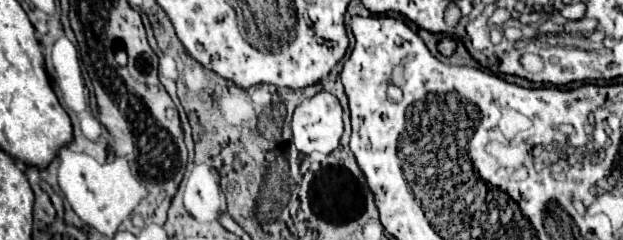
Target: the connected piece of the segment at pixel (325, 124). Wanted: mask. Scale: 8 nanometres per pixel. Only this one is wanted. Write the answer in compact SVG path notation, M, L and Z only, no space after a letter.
M322 90L294 110L292 134L294 144L302 154L334 152L340 144L342 132L342 106L330 92Z

